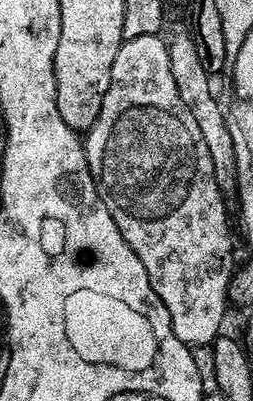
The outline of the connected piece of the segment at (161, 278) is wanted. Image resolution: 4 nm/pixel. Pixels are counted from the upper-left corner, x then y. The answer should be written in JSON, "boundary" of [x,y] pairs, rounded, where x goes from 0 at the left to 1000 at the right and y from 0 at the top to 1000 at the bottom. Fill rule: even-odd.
{"boundary":[[[636,85],[498,95],[478,107],[470,130],[455,140],[455,160],[439,160],[439,209],[423,219],[423,239],[407,239],[407,269],[391,269],[391,289],[375,309],[332,337],[328,362],[336,397],[352,411],[368,456],[383,461],[391,489],[407,509],[423,509],[423,529],[439,529],[439,549],[455,549],[470,579],[486,579],[486,599],[502,599],[534,638],[565,648],[565,668],[581,668],[581,698],[597,698],[597,718],[613,718],[628,748],[644,748],[676,788],[676,818],[692,818],[692,838],[708,838],[723,860],[751,868],[830,860],[842,845],[877,830],[874,810],[889,803],[889,763],[909,761],[901,708],[929,671],[921,594],[905,586],[905,534],[889,526],[897,494],[877,484],[866,459],[850,459],[850,409],[834,409],[834,379],[818,379],[802,329],[787,329],[787,309],[771,309],[771,289],[739,279],[708,239],[708,219],[692,219],[692,190],[676,190],[676,150],[660,140],[660,105]]]}

